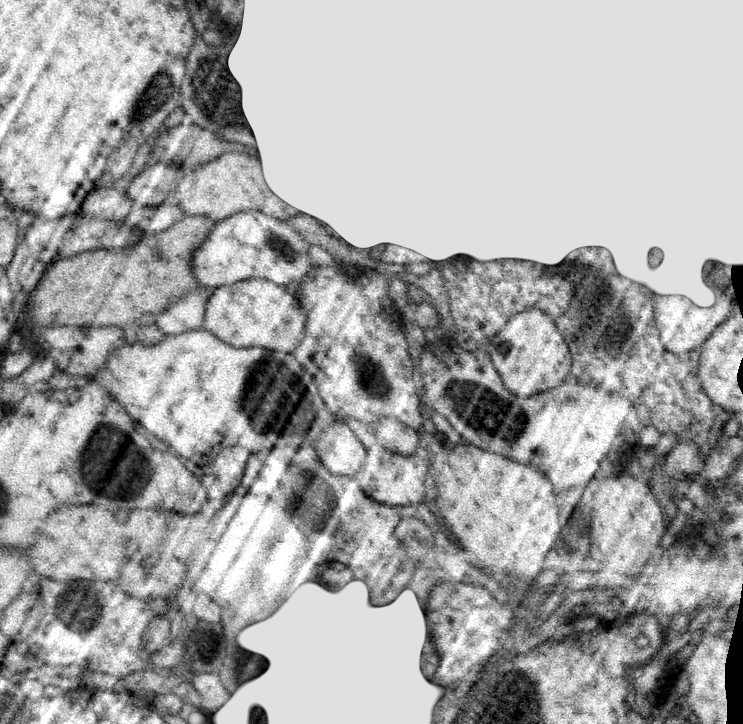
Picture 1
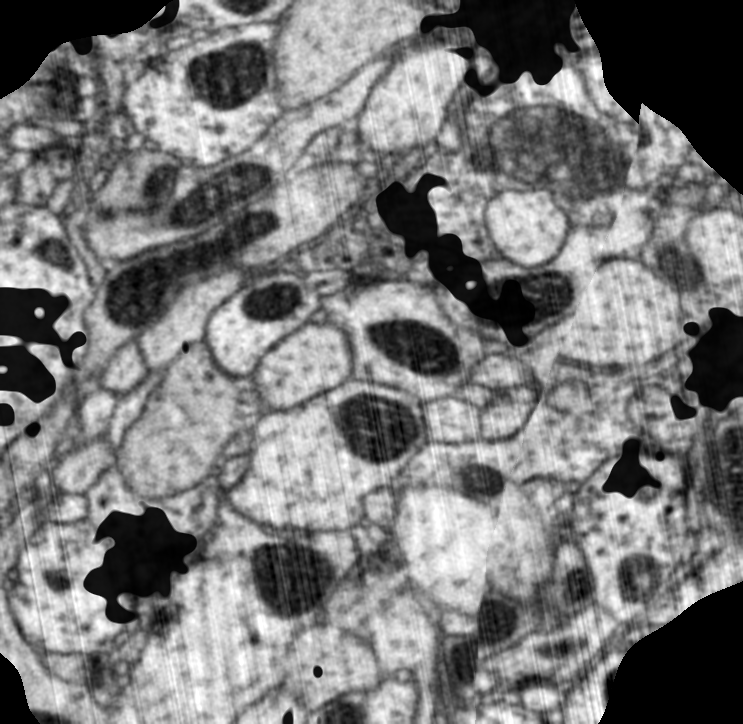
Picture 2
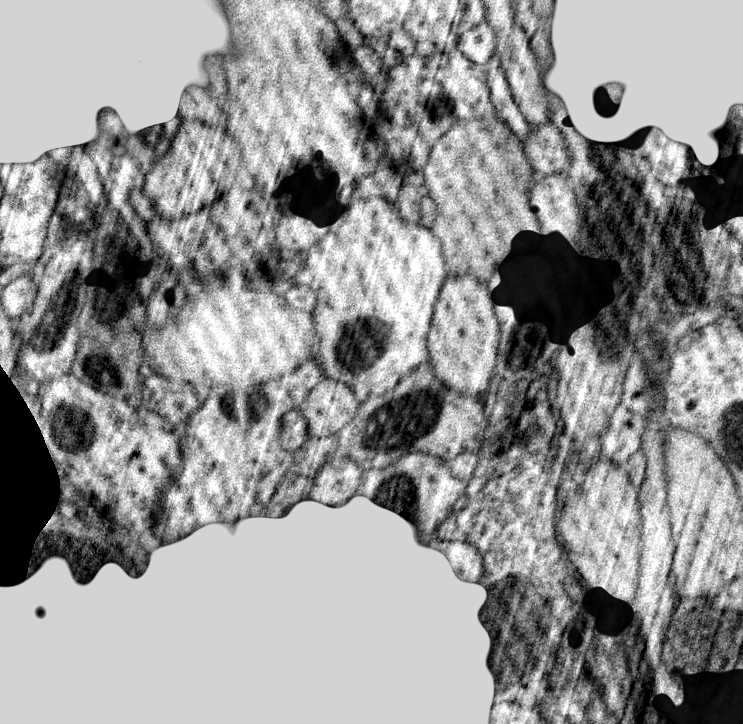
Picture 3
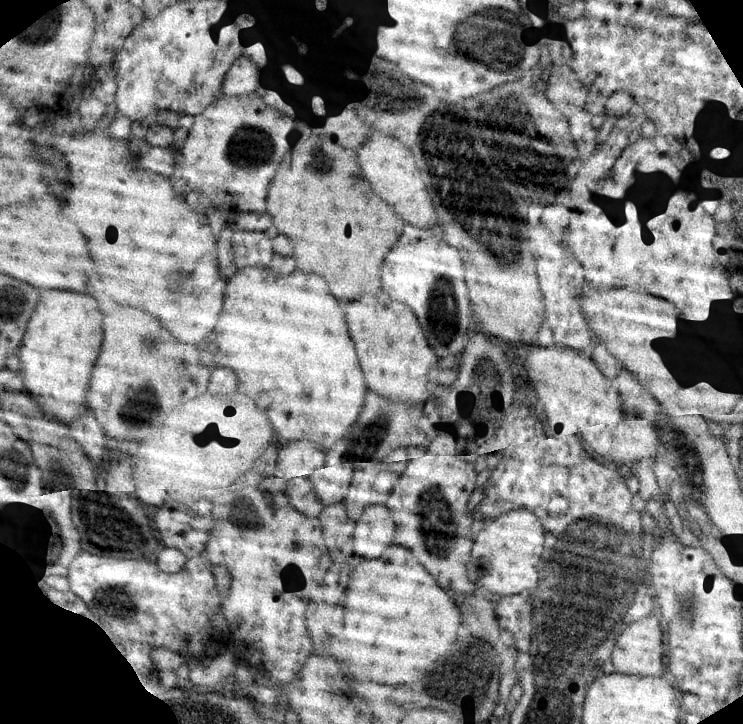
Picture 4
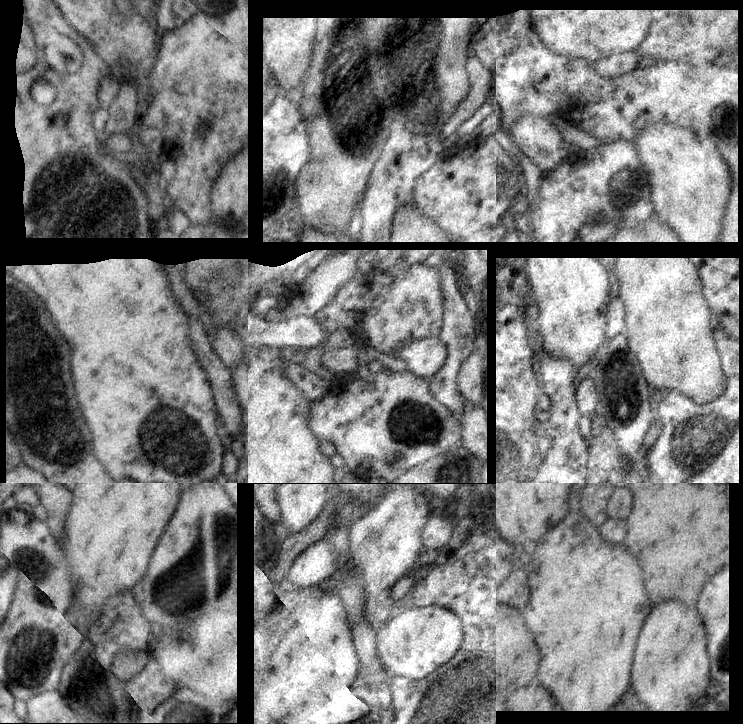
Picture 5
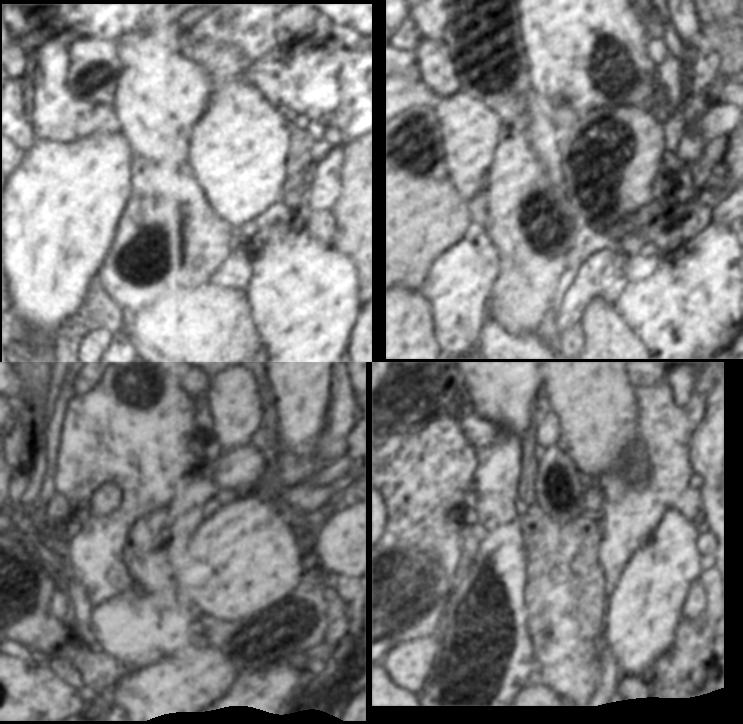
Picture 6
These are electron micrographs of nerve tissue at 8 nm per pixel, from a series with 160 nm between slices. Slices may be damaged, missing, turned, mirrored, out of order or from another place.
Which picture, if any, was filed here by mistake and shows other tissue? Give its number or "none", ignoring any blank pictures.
none

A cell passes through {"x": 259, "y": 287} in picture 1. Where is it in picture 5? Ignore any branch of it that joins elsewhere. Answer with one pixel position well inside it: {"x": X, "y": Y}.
{"x": 672, "y": 670}

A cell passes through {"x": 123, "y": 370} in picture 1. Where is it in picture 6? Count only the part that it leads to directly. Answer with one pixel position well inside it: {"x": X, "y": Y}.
{"x": 306, "y": 295}

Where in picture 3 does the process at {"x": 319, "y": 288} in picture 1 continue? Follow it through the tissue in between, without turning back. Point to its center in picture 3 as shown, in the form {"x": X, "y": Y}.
{"x": 422, "y": 415}

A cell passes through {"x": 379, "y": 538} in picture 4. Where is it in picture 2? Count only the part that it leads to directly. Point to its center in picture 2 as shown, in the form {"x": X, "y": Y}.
{"x": 495, "y": 371}

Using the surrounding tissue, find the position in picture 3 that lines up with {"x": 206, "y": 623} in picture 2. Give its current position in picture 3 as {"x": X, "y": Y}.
{"x": 314, "y": 83}

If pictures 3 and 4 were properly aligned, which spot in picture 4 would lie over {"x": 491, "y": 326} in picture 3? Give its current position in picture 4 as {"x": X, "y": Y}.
{"x": 406, "y": 309}

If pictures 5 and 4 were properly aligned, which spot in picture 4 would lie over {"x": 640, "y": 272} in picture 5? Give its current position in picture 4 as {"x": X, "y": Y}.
{"x": 607, "y": 322}

